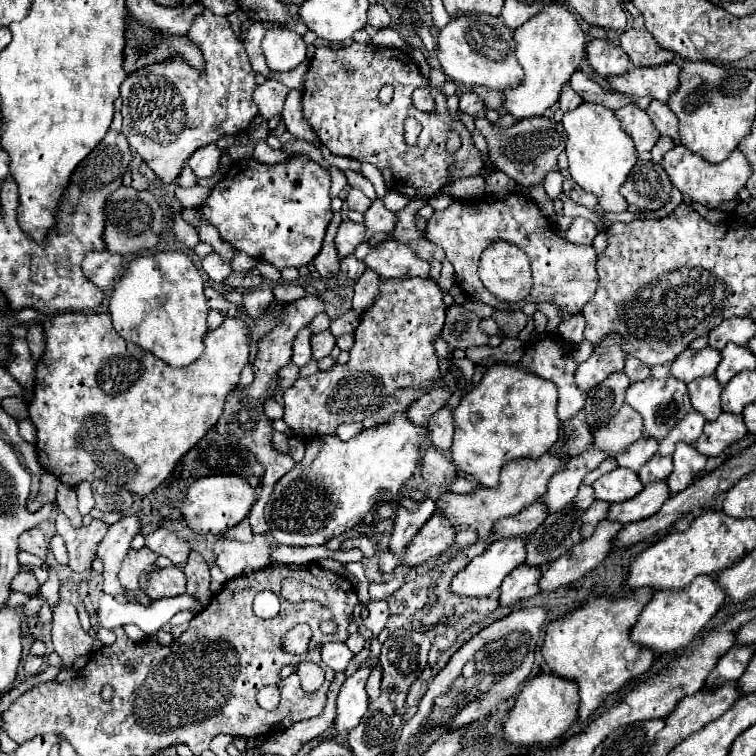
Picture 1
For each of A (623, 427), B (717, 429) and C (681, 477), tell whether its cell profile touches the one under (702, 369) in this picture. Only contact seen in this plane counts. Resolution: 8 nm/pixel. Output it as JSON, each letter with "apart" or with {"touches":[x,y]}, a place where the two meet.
{"A":"apart","B":"apart","C":"apart"}

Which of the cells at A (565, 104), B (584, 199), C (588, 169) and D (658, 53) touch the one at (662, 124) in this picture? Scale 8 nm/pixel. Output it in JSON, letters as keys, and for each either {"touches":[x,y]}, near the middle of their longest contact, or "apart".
{"A":"apart","B":"apart","C":"apart","D":"apart"}

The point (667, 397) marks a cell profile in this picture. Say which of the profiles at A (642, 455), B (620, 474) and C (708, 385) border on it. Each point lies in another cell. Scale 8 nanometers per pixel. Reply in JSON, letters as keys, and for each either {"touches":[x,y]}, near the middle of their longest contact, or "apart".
{"A":{"touches":[649,438]},"B":"apart","C":{"touches":[688,396]}}

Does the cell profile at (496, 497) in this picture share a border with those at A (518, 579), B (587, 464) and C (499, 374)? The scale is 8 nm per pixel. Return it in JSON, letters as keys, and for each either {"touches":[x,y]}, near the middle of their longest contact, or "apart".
{"A":"apart","B":{"touches":[552,476]},"C":{"touches":[512,460]}}

